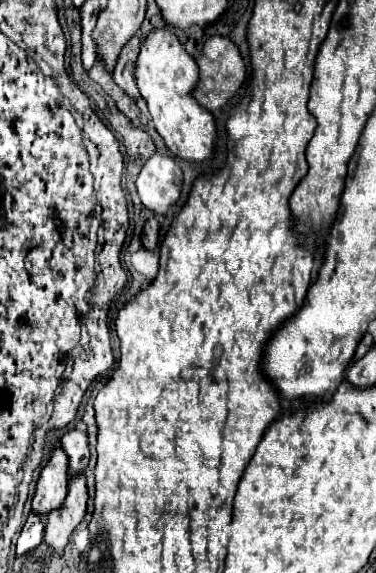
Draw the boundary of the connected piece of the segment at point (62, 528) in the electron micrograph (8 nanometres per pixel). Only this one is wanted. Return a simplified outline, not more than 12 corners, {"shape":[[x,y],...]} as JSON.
{"shape":[[85,476],[69,480],[61,510],[45,520],[43,542],[61,556],[87,514]]}

